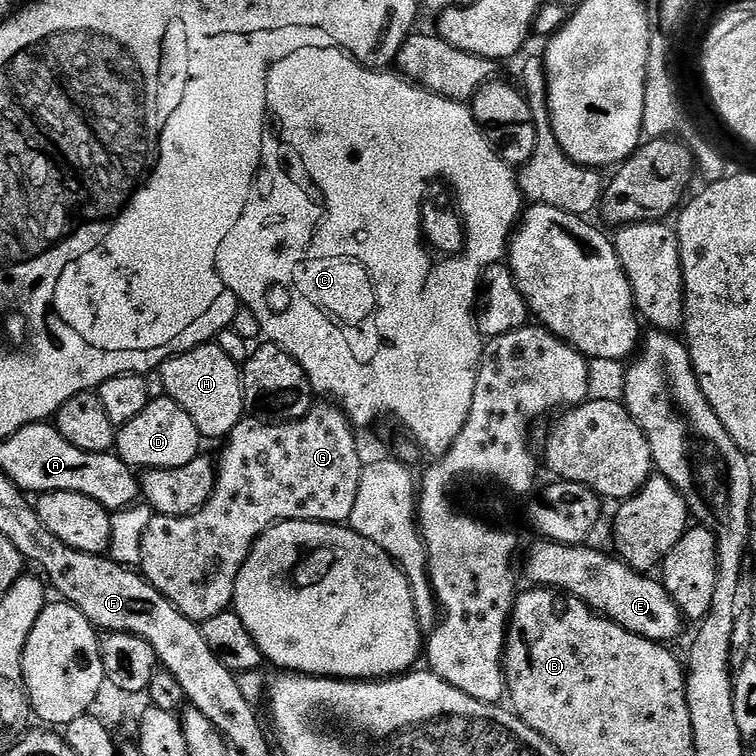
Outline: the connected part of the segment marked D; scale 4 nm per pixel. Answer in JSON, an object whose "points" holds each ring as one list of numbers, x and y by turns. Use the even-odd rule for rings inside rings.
{"points":[[163,398,149,400,146,410,142,410,134,422,119,425,114,452,133,470,177,468,194,462,194,458,201,455,200,444,202,437,190,414,186,414,186,410,182,410,182,406,172,400]]}

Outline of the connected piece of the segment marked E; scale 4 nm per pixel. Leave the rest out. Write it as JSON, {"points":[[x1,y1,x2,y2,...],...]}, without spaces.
{"points":[[536,543,540,544,534,545,524,560,524,572,532,579,533,585,559,590,568,596,576,596,583,604,587,604,593,612,607,616,615,624,620,624,626,630,630,630,647,640,672,642,668,640,674,639,683,630,684,624,686,625,680,607,673,602,659,579,651,580,653,578,651,575,635,572,615,555,609,554,607,556,606,553,599,552,596,548,588,548,589,546,584,544]]}

